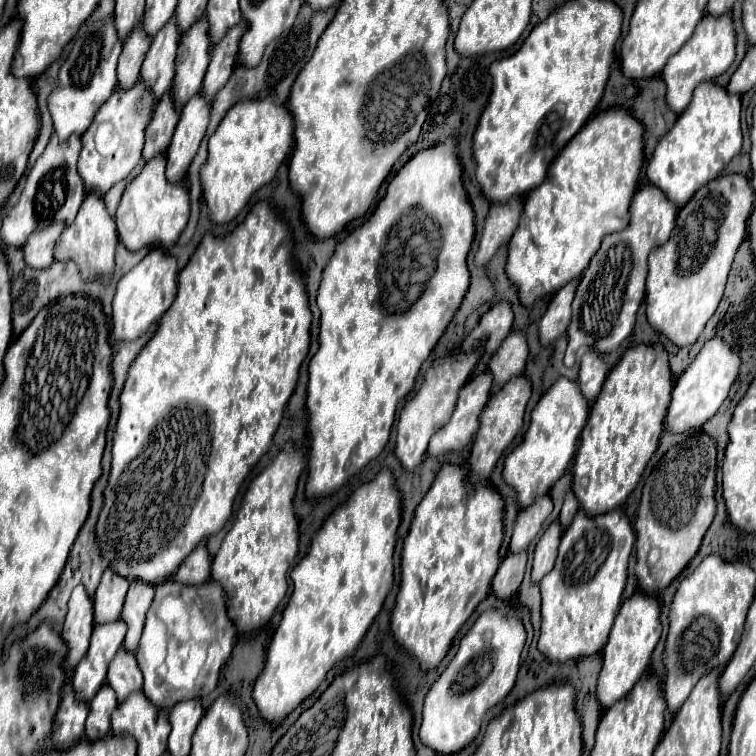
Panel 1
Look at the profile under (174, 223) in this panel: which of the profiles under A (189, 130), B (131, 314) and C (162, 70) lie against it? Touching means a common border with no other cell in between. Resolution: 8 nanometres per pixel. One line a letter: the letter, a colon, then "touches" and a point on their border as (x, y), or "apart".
A: touches (167, 177)
B: touches (158, 247)
C: apart

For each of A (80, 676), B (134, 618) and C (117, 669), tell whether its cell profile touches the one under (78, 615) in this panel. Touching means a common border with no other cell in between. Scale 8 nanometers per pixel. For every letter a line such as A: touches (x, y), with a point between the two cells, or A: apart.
A: touches (86, 650)
B: apart
C: apart

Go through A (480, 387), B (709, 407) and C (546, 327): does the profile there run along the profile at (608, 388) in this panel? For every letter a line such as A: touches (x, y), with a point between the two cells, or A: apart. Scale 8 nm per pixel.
A: apart
B: touches (668, 404)
C: apart

